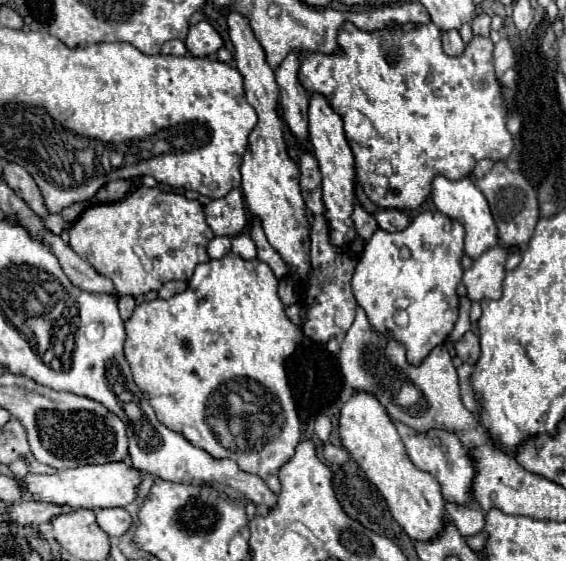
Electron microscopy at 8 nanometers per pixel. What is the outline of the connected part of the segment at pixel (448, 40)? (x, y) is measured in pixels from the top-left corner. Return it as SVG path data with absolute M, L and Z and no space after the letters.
M449 31L449 35L443 35L443 51L451 57L457 57L465 51L465 43L461 41L461 35L457 31Z

